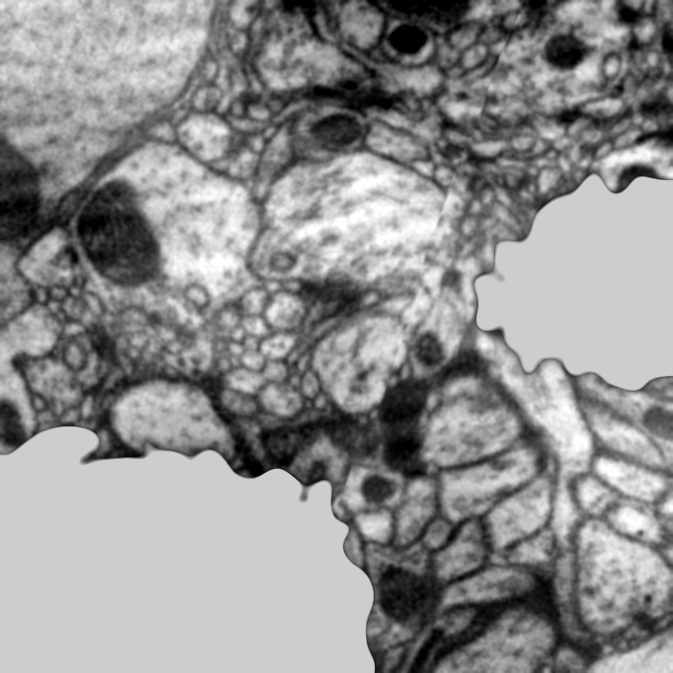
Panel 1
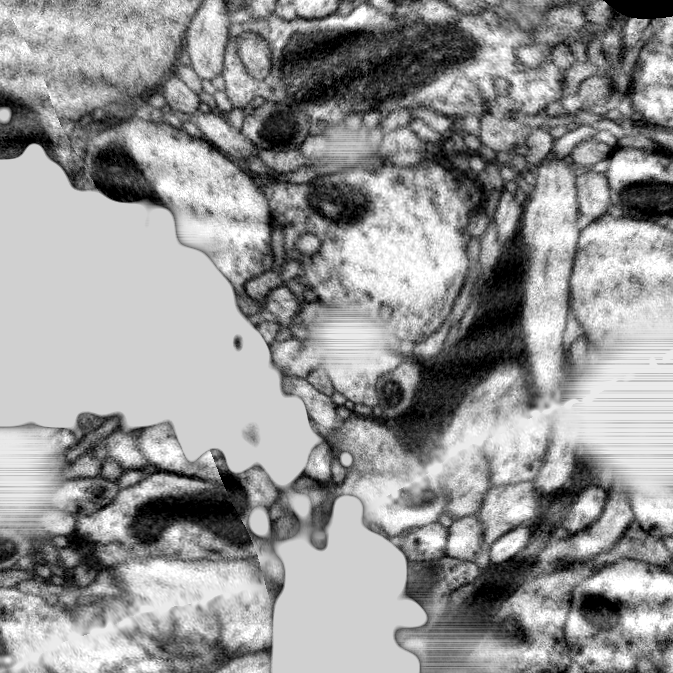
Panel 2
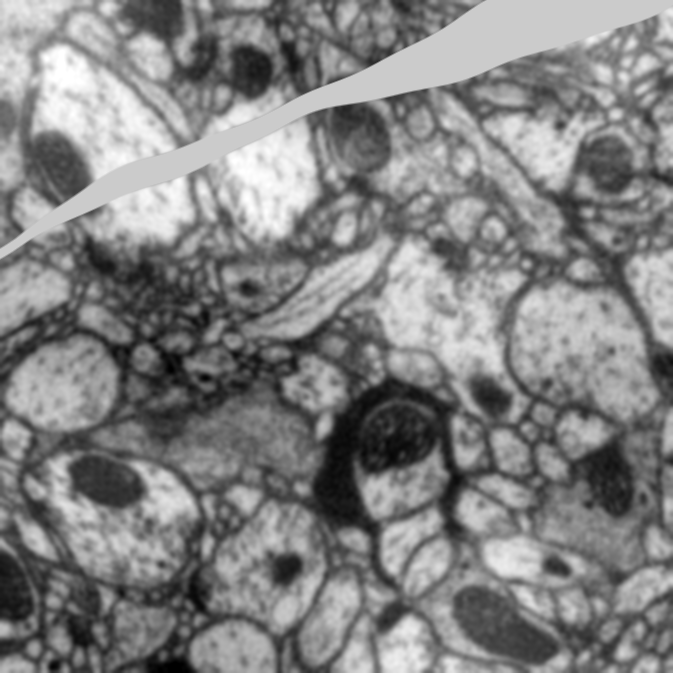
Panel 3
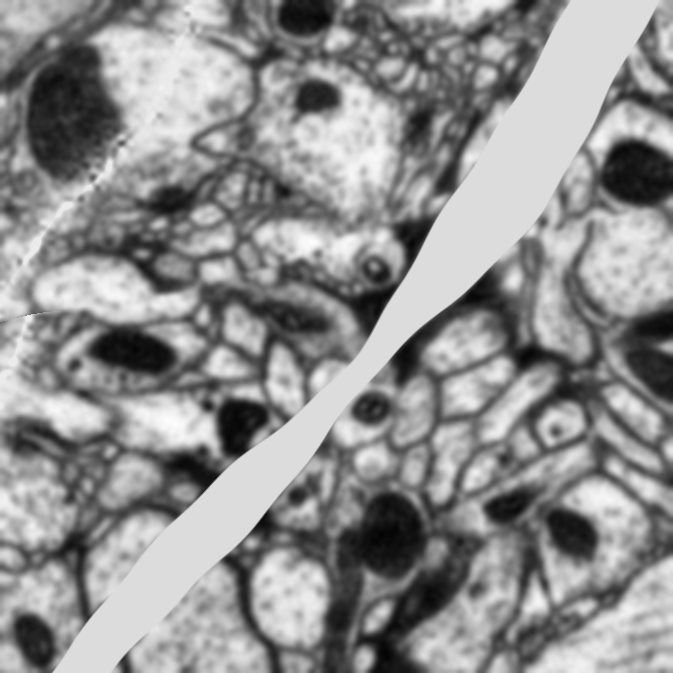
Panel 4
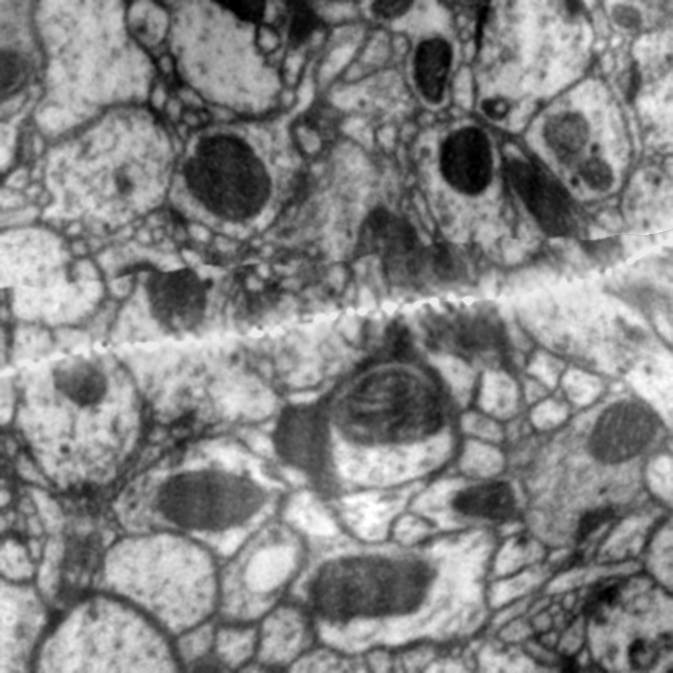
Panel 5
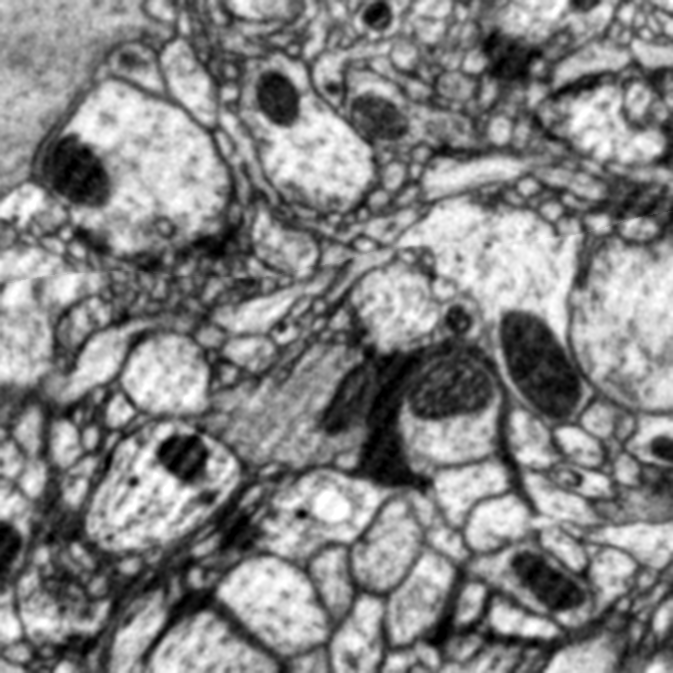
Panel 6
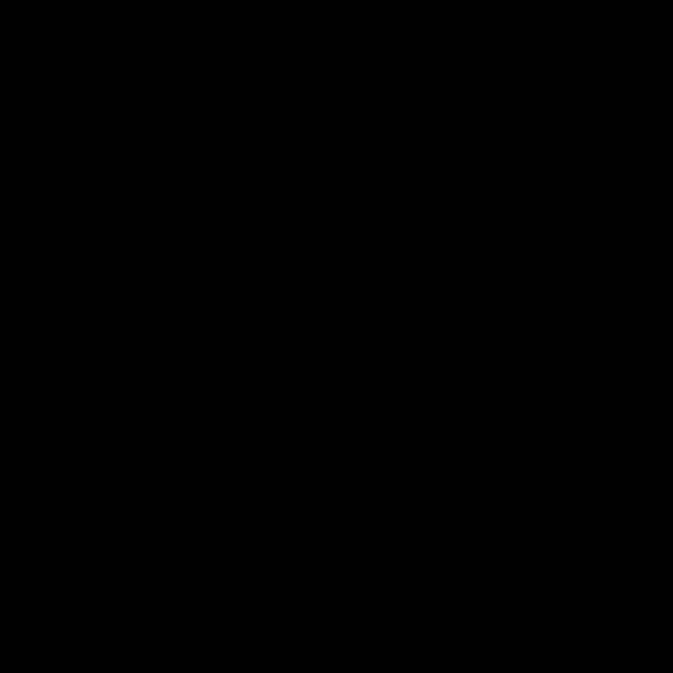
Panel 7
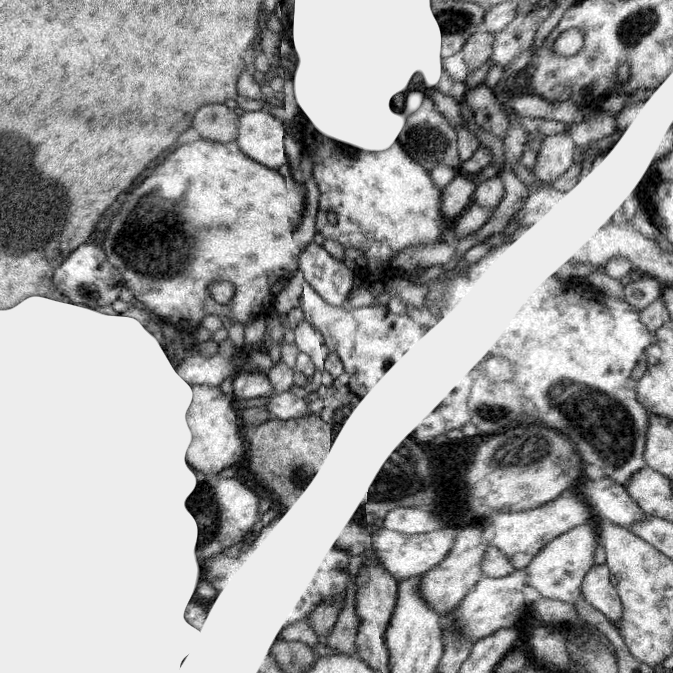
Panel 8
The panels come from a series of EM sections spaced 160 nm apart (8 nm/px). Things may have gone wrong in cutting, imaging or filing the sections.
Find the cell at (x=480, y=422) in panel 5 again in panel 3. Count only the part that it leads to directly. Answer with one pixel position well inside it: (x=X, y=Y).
(x=518, y=496)

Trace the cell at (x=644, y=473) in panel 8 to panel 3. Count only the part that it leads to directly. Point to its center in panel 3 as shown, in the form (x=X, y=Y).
(x=512, y=454)

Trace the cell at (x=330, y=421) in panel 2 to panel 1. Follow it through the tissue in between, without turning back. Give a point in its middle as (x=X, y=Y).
(x=283, y=401)

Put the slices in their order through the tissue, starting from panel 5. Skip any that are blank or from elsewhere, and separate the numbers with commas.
5, 3, 6, 8, 1, 4, 2

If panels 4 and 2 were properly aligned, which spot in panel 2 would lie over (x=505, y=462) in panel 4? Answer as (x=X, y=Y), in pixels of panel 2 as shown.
(x=526, y=541)

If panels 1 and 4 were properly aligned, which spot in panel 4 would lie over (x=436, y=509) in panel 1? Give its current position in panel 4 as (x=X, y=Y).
(x=399, y=432)

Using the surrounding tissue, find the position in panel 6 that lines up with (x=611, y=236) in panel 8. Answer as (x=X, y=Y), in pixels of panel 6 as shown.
(x=526, y=155)

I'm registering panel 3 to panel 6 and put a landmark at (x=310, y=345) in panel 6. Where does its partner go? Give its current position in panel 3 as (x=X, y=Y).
(x=262, y=374)

